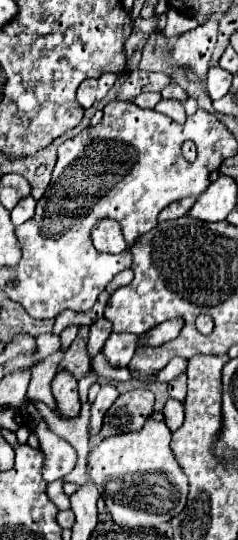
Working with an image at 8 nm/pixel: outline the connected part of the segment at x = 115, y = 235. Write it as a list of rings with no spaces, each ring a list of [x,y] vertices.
[[[110,218],[98,220],[98,224],[92,230],[92,244],[94,248],[98,248],[98,252],[108,252],[108,254],[122,252],[126,248],[126,242],[120,224]]]

